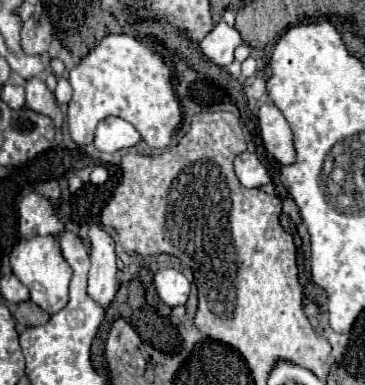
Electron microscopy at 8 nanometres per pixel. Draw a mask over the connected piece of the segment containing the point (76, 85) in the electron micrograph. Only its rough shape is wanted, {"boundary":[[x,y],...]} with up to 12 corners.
{"boundary":[[105,35],[69,73],[71,139],[107,117],[153,149],[183,119],[155,43]]}

